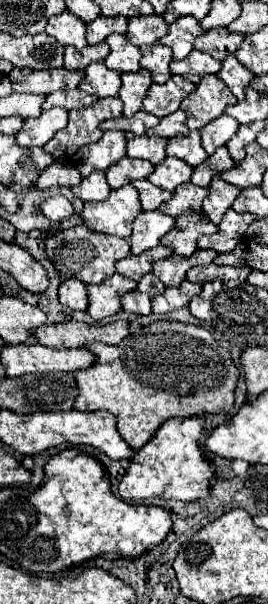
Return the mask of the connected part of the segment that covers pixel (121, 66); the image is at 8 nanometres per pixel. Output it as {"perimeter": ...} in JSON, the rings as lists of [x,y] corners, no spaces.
{"perimeter":[[[113,34],[105,40],[111,48],[109,56],[105,58],[105,66],[117,72],[137,72],[139,70],[139,58],[141,52],[137,46],[129,44],[129,40],[121,34]]]}

